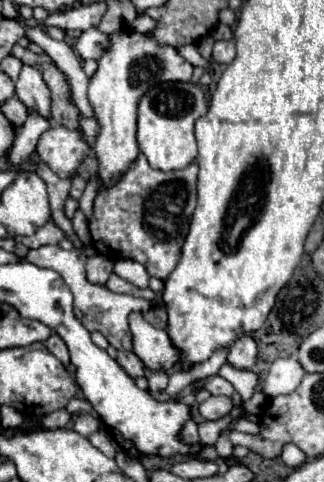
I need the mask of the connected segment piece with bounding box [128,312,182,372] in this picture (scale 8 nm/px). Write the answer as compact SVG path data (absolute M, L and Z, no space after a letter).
M132 312L128 322L134 336L134 354L144 362L146 368L170 372L180 362L182 352L172 344L166 330L154 328L138 312Z

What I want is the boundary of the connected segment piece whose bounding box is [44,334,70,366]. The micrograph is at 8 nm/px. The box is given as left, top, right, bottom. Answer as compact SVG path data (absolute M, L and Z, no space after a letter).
M52 334L44 344L46 344L46 348L48 348L62 364L66 364L66 366L70 364L70 352L68 352L68 346L64 344L64 340L62 340L58 334Z

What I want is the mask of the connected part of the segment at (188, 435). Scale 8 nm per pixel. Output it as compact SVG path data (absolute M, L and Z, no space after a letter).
M188 420L184 430L182 430L182 440L186 444L198 444L200 438L198 438L198 424L194 420Z

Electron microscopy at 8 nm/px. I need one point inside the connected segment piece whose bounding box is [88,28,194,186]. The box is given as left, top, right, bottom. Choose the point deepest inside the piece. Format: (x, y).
(133, 63)

